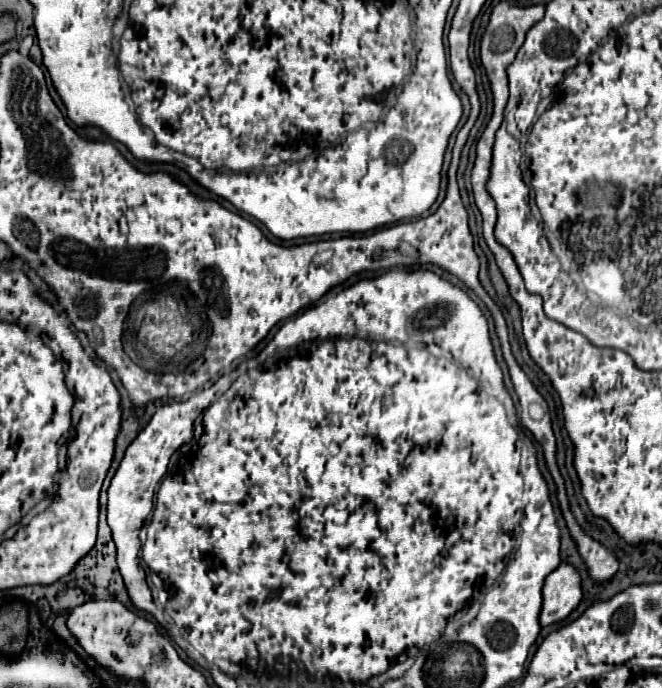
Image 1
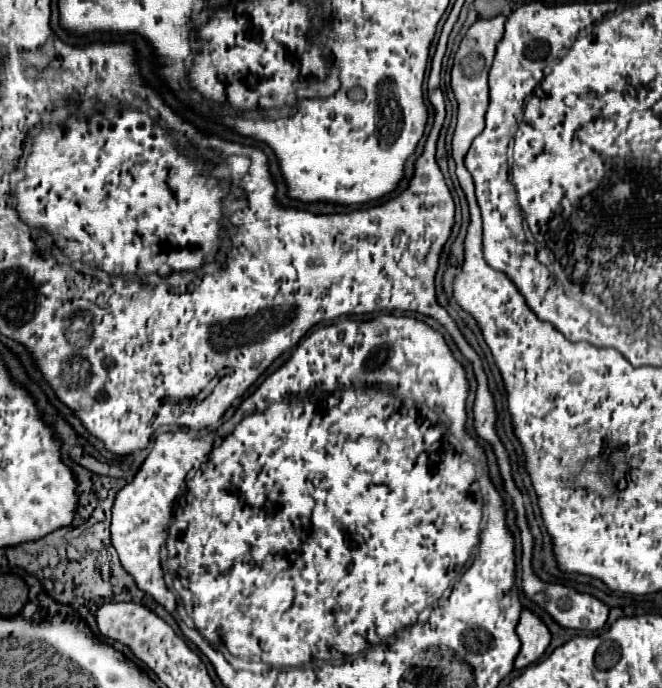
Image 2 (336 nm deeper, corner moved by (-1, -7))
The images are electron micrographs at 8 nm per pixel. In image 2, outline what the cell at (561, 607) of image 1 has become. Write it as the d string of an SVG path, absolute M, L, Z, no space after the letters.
M530 609L522 611L520 623L518 623L518 637L522 641L522 649L514 661L516 669L524 669L530 663L538 661L544 655L544 651L552 639L546 623Z

